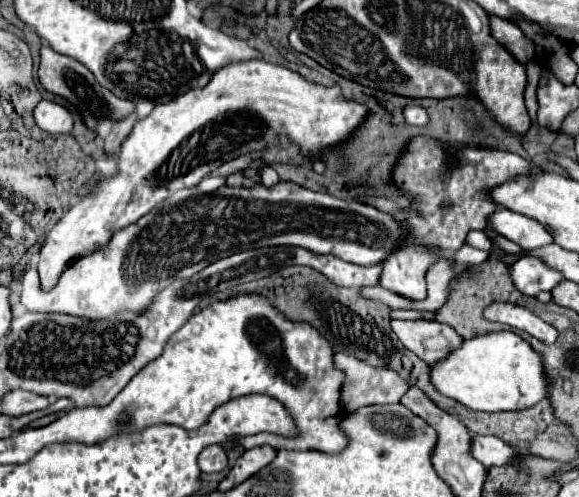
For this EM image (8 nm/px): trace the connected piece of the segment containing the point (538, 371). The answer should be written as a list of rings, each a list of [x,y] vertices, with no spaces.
[[[500,331],[500,333],[486,333],[480,337],[466,339],[460,349],[452,351],[448,359],[442,359],[436,367],[432,367],[432,381],[436,383],[438,391],[460,401],[462,405],[474,409],[474,411],[486,411],[486,413],[498,413],[498,411],[522,411],[528,407],[534,407],[538,401],[542,401],[548,395],[550,389],[550,377],[544,369],[542,355],[520,335],[512,331]]]

